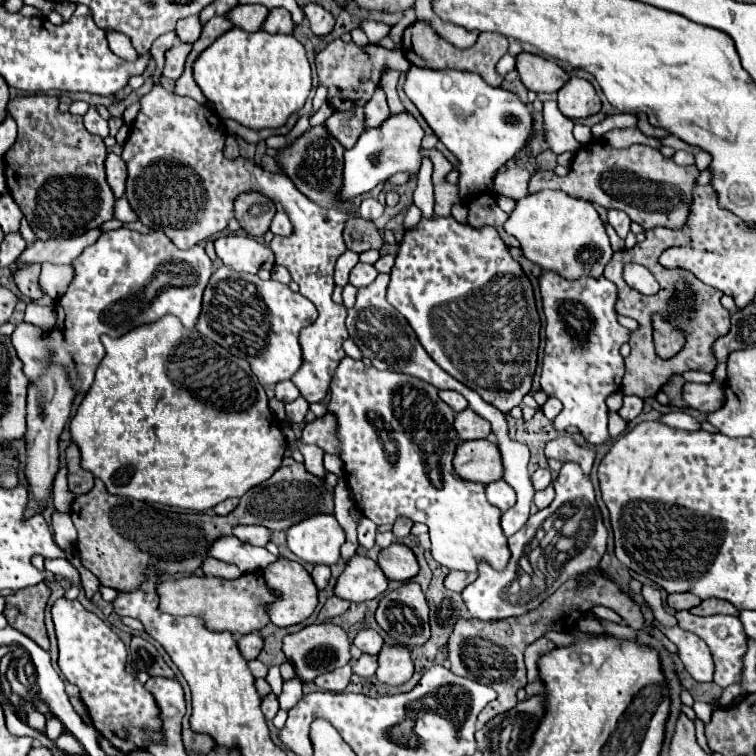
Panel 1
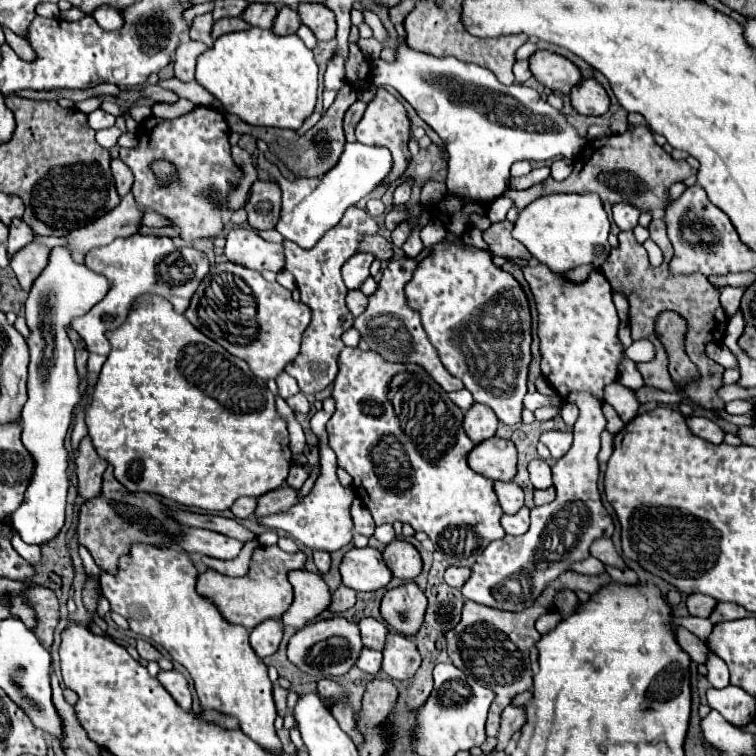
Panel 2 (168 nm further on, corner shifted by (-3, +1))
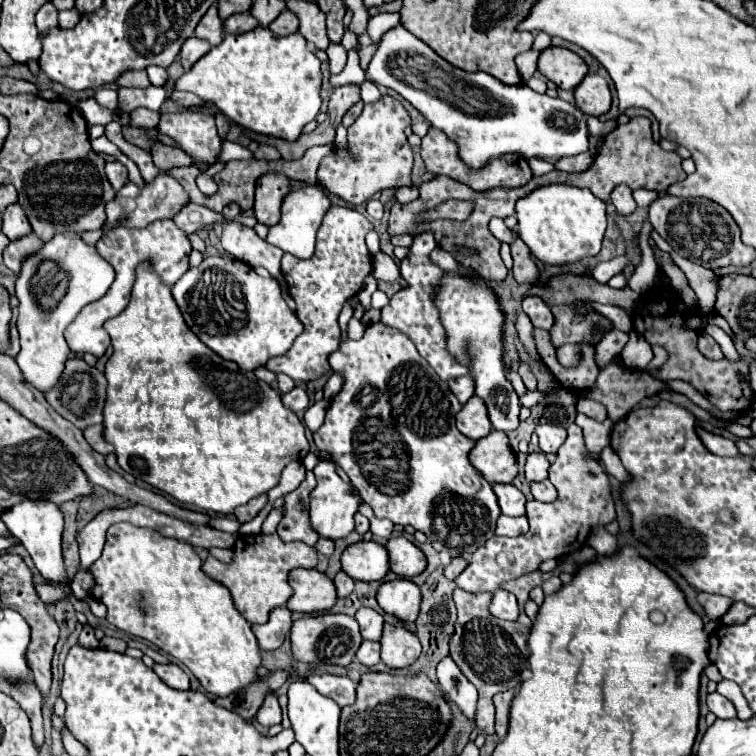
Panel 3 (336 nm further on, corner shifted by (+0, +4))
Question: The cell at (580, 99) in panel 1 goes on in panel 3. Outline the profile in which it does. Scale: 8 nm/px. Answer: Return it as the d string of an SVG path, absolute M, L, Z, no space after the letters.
M598 73L586 75L582 83L574 89L574 97L576 97L576 107L582 109L586 115L594 115L594 117L608 113L612 105L610 87L606 79L600 77Z

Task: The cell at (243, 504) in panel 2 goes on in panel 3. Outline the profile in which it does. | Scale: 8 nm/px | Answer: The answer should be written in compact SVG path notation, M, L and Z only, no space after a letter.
M260 495L260 497L252 499L248 505L242 505L240 509L234 511L236 521L238 521L238 523L248 523L248 521L252 521L252 519L264 509L266 503L268 503L268 495Z

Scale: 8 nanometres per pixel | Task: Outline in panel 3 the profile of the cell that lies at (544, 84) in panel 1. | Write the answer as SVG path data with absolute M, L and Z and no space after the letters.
M548 47L540 53L538 71L560 89L574 89L588 73L588 65L570 49Z

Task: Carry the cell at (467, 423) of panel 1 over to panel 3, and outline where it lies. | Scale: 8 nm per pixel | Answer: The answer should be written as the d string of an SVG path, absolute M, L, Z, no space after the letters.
M472 397L456 415L456 427L460 429L460 433L464 433L470 439L482 439L484 435L488 435L492 431L492 425L488 421L488 411L484 401L480 401L480 397Z

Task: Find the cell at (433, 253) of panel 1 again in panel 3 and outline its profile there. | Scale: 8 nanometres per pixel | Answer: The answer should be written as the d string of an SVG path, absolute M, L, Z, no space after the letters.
M446 273L446 277L442 279L442 287L436 295L436 307L440 309L442 325L448 333L448 349L464 365L470 367L470 373L476 381L476 395L486 403L492 427L504 433L514 431L518 427L520 403L516 391L504 377L506 375L506 363L502 361L504 315L500 311L494 293L480 277L462 277L458 273Z

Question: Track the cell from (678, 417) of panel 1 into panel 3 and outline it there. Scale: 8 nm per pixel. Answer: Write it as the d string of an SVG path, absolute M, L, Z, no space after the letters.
M698 427L698 437L700 437L700 441L704 443L704 447L706 447L710 453L718 455L718 457L738 457L738 455L740 455L736 443L730 441L730 439L726 439L726 437L712 435L712 433L704 431L702 427Z

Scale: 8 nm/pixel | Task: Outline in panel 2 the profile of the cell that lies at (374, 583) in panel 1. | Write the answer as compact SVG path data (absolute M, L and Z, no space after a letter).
M353 548L343 556L341 562L343 584L357 592L373 592L385 588L391 580L383 556L375 548Z

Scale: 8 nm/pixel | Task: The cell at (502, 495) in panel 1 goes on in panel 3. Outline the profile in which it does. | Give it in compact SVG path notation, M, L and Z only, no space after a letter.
M496 483L492 485L496 497L498 497L498 503L500 503L500 509L504 515L508 517L520 517L524 515L524 495L510 483Z

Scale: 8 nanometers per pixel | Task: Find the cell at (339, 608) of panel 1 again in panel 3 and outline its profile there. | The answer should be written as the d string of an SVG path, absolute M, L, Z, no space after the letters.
M338 571L338 573L336 573L334 585L336 585L336 589L338 589L338 597L340 597L340 599L348 597L348 595L354 591L354 579L348 577L348 575L344 575L344 571Z

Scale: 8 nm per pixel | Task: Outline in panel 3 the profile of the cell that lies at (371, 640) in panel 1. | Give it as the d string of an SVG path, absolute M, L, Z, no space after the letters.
M360 607L356 611L356 621L360 623L360 633L368 641L380 641L382 635L382 615L370 607Z

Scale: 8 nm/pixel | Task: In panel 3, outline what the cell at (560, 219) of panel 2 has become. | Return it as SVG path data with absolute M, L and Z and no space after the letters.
M560 183L542 185L516 201L518 233L528 245L530 253L548 265L564 265L588 257L596 257L602 247L607 228L604 201L594 197L588 189L568 187Z

